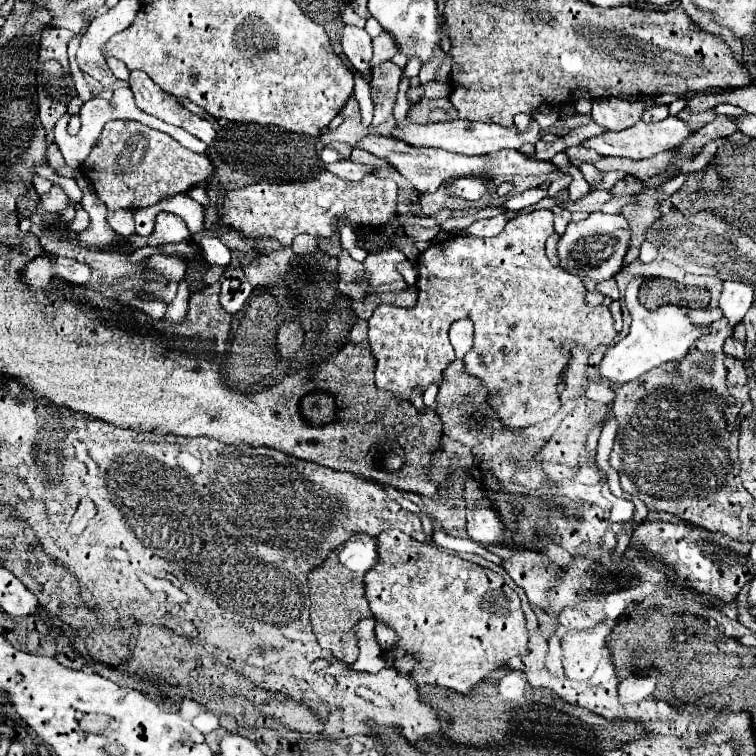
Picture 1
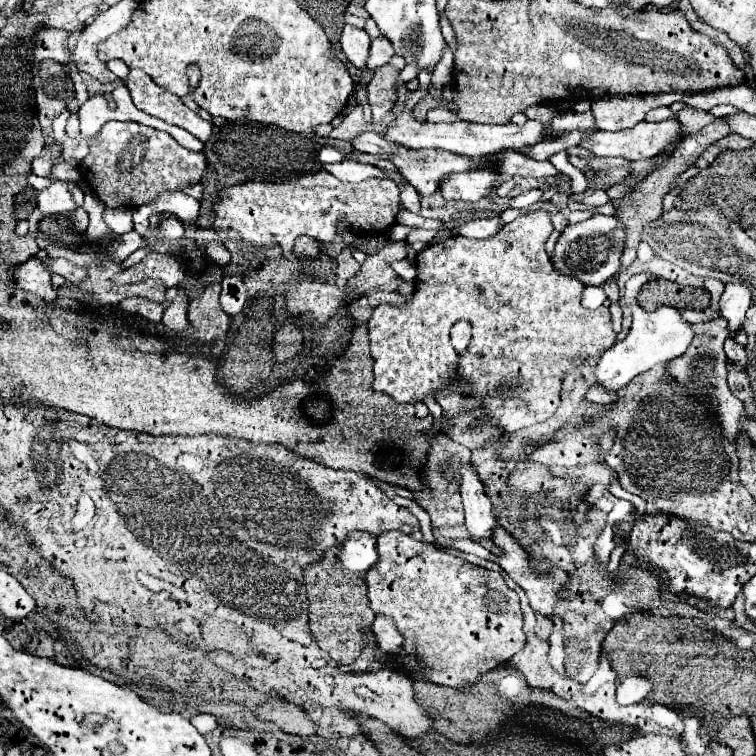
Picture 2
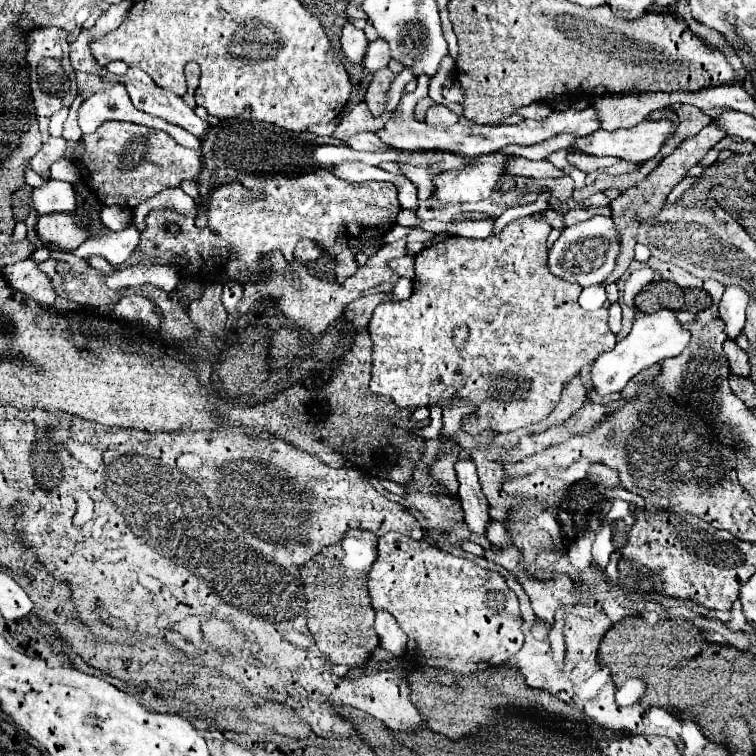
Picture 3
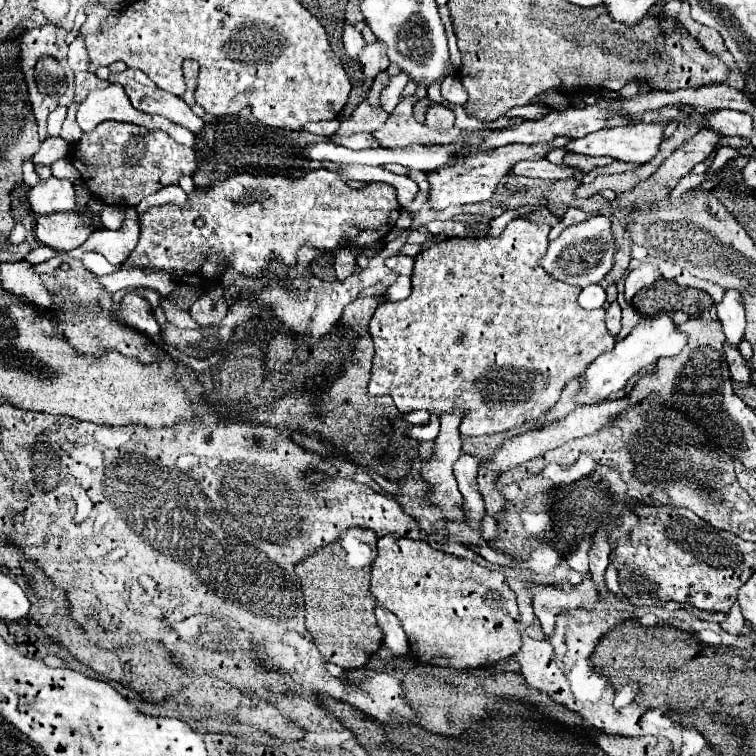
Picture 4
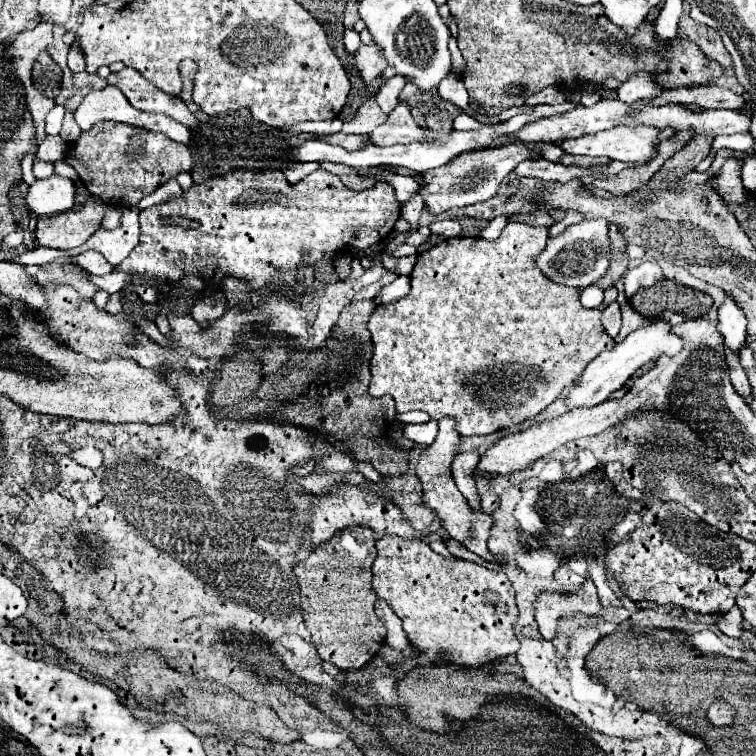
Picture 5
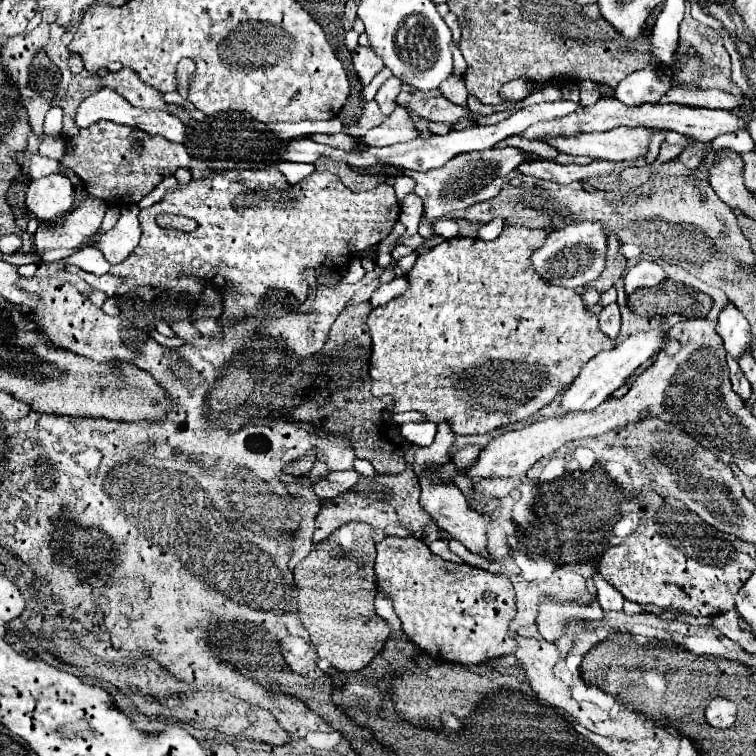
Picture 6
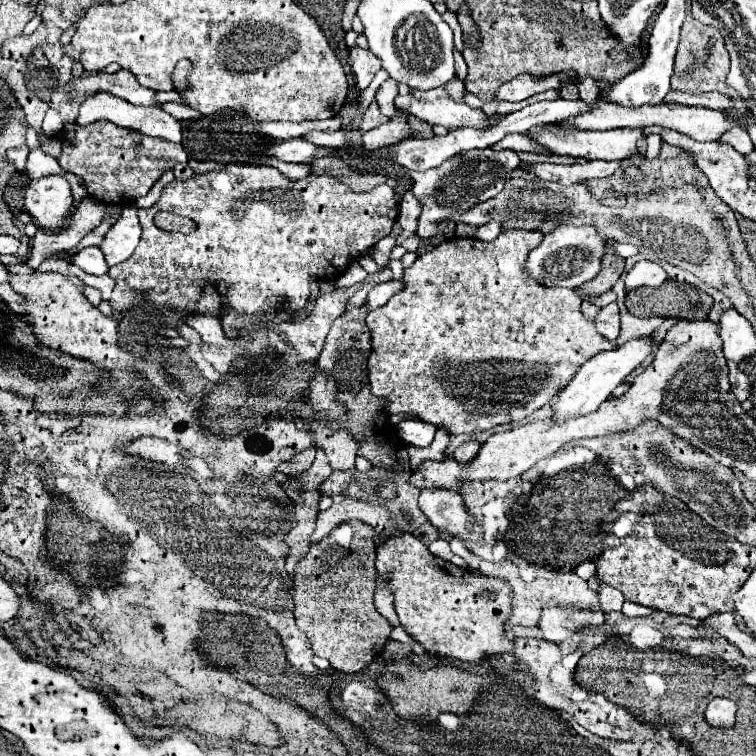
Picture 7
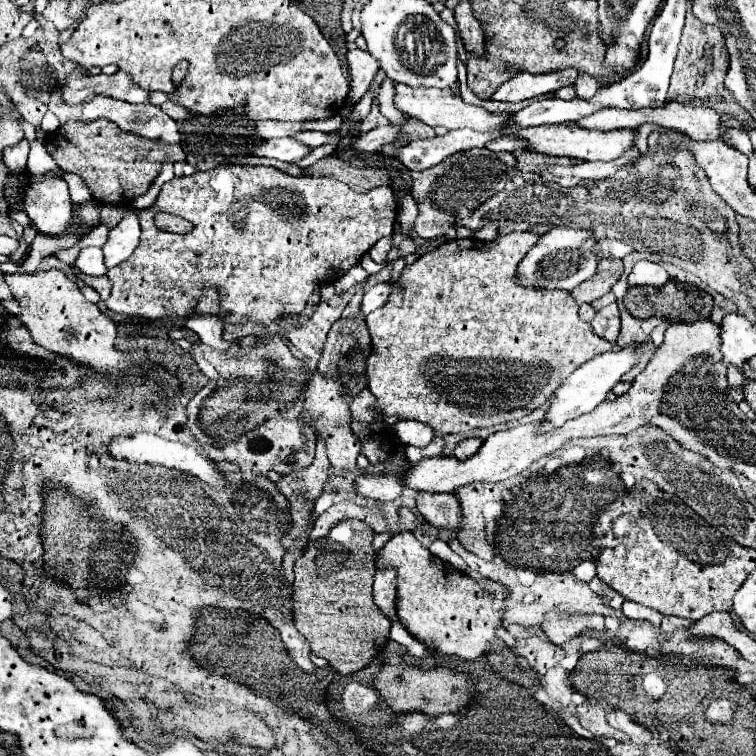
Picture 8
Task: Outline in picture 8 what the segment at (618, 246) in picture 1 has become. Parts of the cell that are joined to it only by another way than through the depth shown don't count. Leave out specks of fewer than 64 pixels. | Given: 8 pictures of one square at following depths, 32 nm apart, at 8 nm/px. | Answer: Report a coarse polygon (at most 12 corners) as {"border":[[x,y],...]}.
{"border":[[556,226],[518,266],[520,282],[572,290],[596,274],[592,230]]}

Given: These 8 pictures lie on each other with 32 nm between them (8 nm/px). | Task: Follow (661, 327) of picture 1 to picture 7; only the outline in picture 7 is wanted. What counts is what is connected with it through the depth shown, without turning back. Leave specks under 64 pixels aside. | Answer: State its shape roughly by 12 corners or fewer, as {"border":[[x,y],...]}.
{"border":[[652,334],[590,358],[554,418],[588,414],[660,346]]}

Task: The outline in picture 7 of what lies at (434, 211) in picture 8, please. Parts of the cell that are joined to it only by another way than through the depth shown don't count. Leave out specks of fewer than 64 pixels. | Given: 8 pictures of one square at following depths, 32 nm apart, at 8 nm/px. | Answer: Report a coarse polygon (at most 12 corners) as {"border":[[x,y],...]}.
{"border":[[470,150],[410,172],[418,236],[494,198],[514,150]]}

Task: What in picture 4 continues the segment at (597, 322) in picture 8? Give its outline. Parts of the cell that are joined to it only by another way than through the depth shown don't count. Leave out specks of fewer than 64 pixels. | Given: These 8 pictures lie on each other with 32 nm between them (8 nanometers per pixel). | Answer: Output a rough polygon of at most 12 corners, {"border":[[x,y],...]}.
{"border":[[612,302],[606,310],[606,326],[612,336],[620,332],[620,306]]}

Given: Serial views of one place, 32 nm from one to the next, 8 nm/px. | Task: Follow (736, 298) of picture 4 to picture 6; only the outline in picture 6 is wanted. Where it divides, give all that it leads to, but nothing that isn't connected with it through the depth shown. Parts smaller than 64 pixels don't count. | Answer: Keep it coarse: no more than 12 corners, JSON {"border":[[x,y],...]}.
{"border":[[732,302],[718,316],[730,356],[750,350],[750,326]]}

